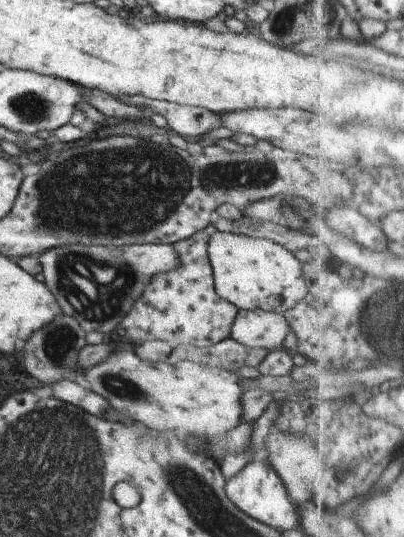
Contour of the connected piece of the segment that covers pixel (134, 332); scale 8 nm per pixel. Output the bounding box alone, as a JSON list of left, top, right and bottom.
[114,231,238,348]

